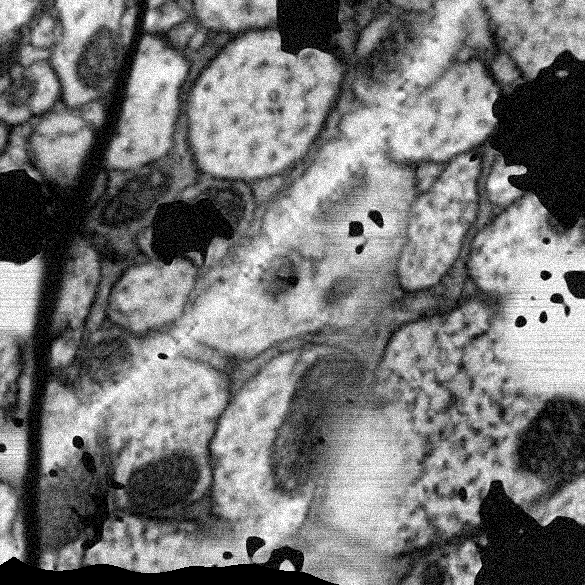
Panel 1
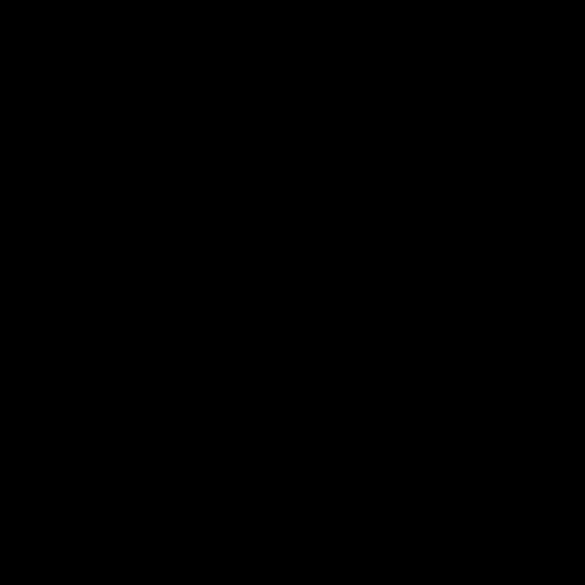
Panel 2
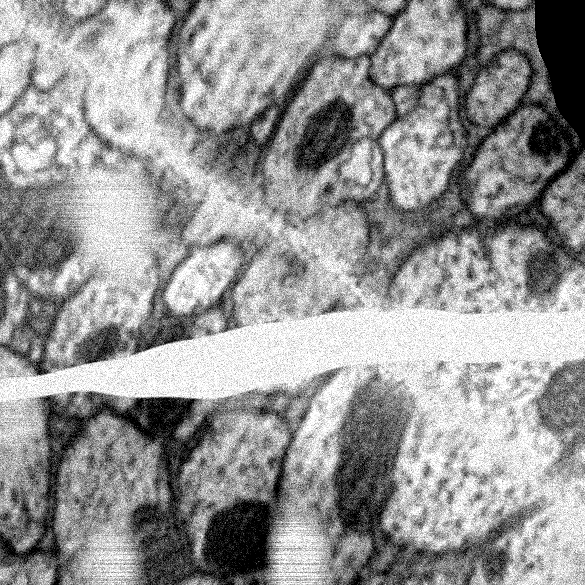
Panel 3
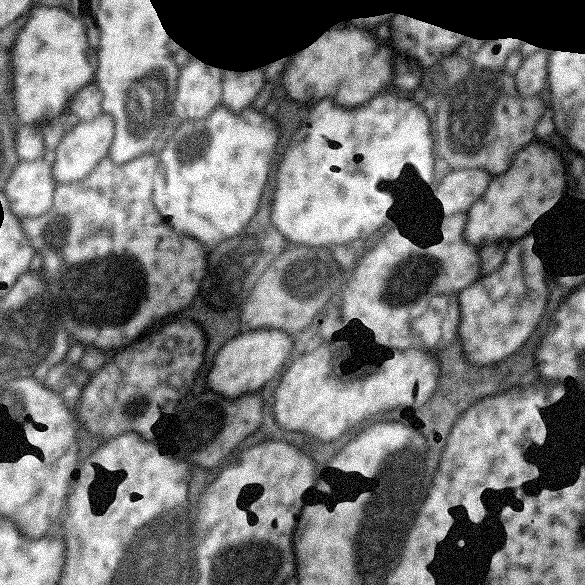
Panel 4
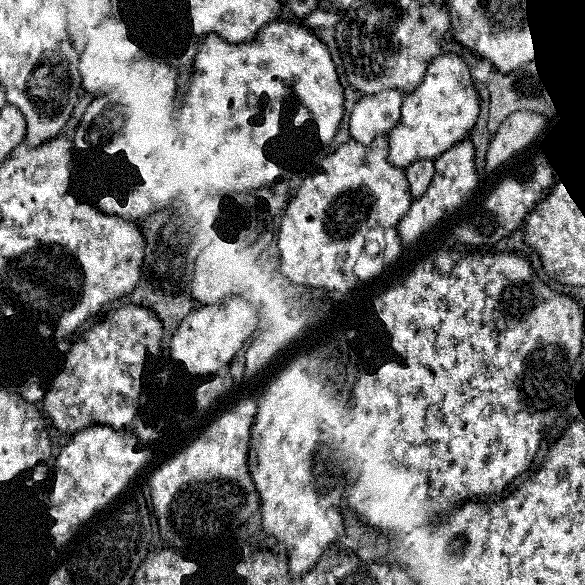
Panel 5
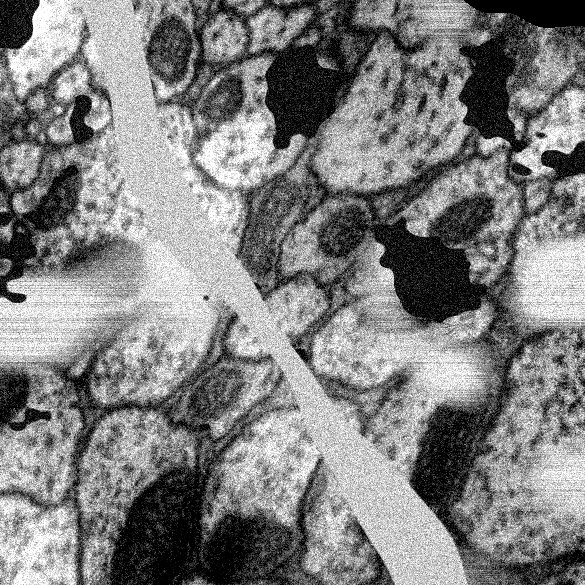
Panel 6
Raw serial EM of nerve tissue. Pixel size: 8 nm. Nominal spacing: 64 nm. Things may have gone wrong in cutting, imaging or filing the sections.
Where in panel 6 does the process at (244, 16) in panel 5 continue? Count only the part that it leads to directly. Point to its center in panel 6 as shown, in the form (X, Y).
(412, 2)

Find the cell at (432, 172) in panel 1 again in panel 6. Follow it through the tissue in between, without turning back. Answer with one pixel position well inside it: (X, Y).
(536, 193)

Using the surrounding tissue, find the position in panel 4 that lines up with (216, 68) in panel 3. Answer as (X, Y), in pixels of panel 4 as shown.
(306, 195)

